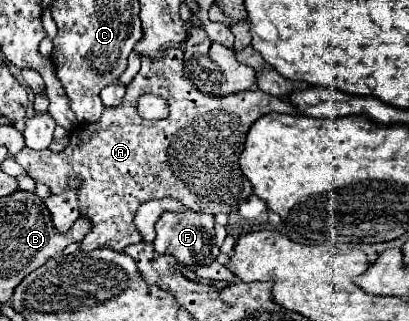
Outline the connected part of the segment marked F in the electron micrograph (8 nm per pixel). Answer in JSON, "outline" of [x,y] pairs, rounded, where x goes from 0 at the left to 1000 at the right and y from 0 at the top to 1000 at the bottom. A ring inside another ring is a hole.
{"outline":[[[452,651],[443,657],[403,657],[389,688],[379,695],[379,751],[374,769],[384,788],[418,788],[433,813],[452,826],[516,826],[531,794],[535,769],[526,763],[526,676],[511,664],[482,664]]]}

